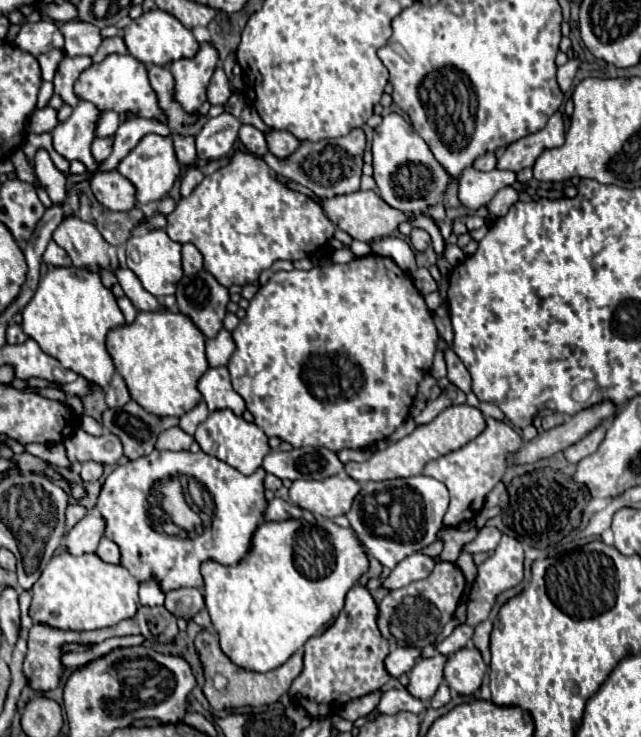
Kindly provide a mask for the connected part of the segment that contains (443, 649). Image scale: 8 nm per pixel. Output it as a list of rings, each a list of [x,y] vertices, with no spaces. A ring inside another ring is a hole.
[[[459,625],[443,643],[437,645],[439,653],[449,655],[449,657],[455,655],[455,651],[467,647],[467,643],[469,643],[471,637],[473,637],[473,631],[475,631],[475,627],[471,627],[471,625]]]

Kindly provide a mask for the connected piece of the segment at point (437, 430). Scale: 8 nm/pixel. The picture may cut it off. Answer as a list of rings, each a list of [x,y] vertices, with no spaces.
[[[467,403],[463,405],[451,405],[443,413],[439,413],[431,423],[427,425],[417,425],[415,431],[401,441],[389,445],[383,451],[375,451],[373,457],[365,463],[347,463],[345,473],[353,477],[359,483],[367,481],[387,481],[387,479],[401,479],[401,477],[415,477],[423,471],[423,467],[439,459],[451,451],[457,451],[459,447],[467,445],[471,439],[483,433],[483,427],[487,427],[487,421],[483,413],[477,407],[471,407]]]

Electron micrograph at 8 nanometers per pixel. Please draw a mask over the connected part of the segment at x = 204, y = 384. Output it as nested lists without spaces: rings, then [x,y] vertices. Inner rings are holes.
[[[215,367],[209,369],[197,385],[199,393],[203,395],[209,411],[219,411],[219,409],[231,409],[235,415],[243,415],[245,411],[245,401],[241,395],[231,387],[229,371],[227,367]]]

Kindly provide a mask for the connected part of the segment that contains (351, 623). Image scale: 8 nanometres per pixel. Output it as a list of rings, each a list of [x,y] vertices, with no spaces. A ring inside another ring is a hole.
[[[355,587],[345,597],[345,607],[337,621],[319,637],[305,643],[305,667],[291,685],[291,695],[311,715],[333,715],[347,701],[379,691],[391,677],[383,667],[389,641],[377,627],[377,605],[365,587]]]

